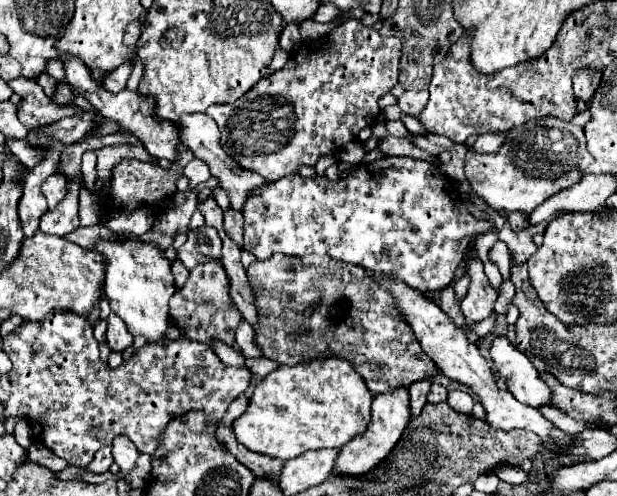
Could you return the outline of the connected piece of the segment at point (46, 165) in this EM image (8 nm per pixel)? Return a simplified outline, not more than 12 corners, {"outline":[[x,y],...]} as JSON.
{"outline":[[64,144],[46,150],[34,170],[26,174],[18,202],[24,236],[38,230],[46,212],[40,186],[56,164]]}

